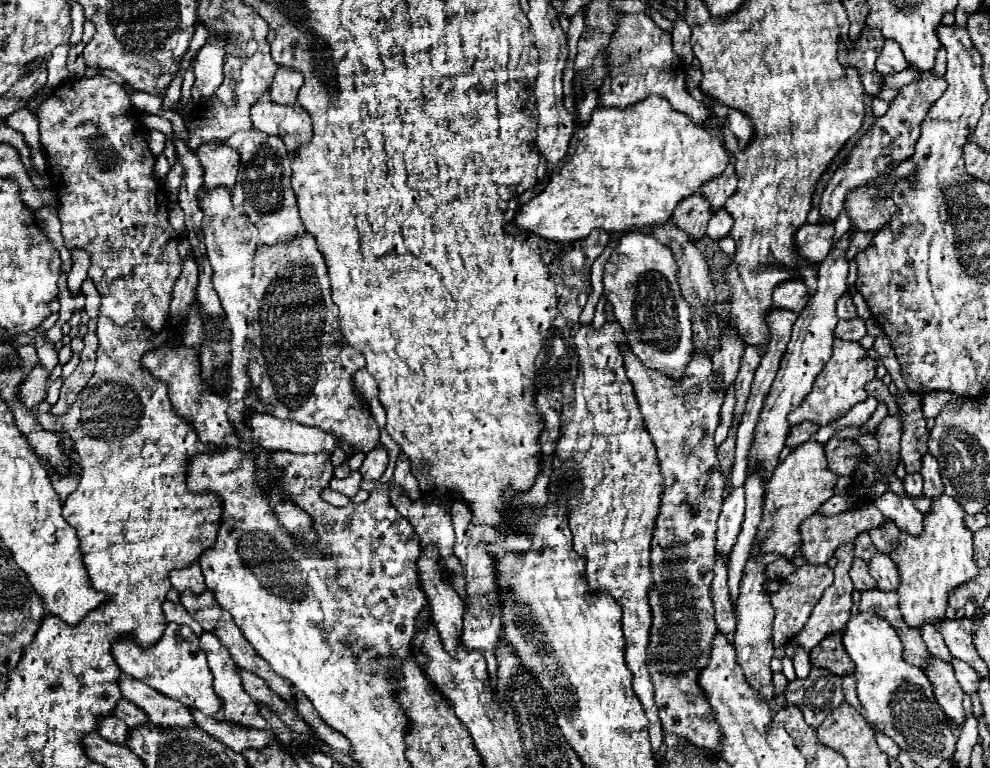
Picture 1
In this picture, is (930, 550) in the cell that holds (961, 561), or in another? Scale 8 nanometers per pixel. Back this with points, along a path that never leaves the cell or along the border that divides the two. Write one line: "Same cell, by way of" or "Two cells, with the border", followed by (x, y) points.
Same cell, by way of (945, 562)

